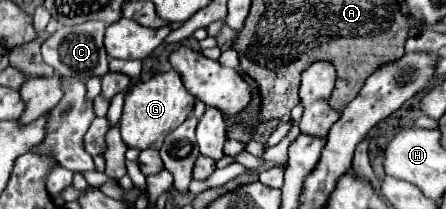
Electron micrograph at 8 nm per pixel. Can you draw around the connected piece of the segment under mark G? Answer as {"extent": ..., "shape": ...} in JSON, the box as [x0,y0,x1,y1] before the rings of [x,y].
{"extent":[120,70,196,148],"shape":[[[174,70],[158,72],[148,80],[140,80],[134,84],[124,96],[124,112],[120,118],[120,136],[128,148],[160,148],[166,134],[178,128],[188,112],[192,110],[196,98],[184,88],[180,76]]]}

